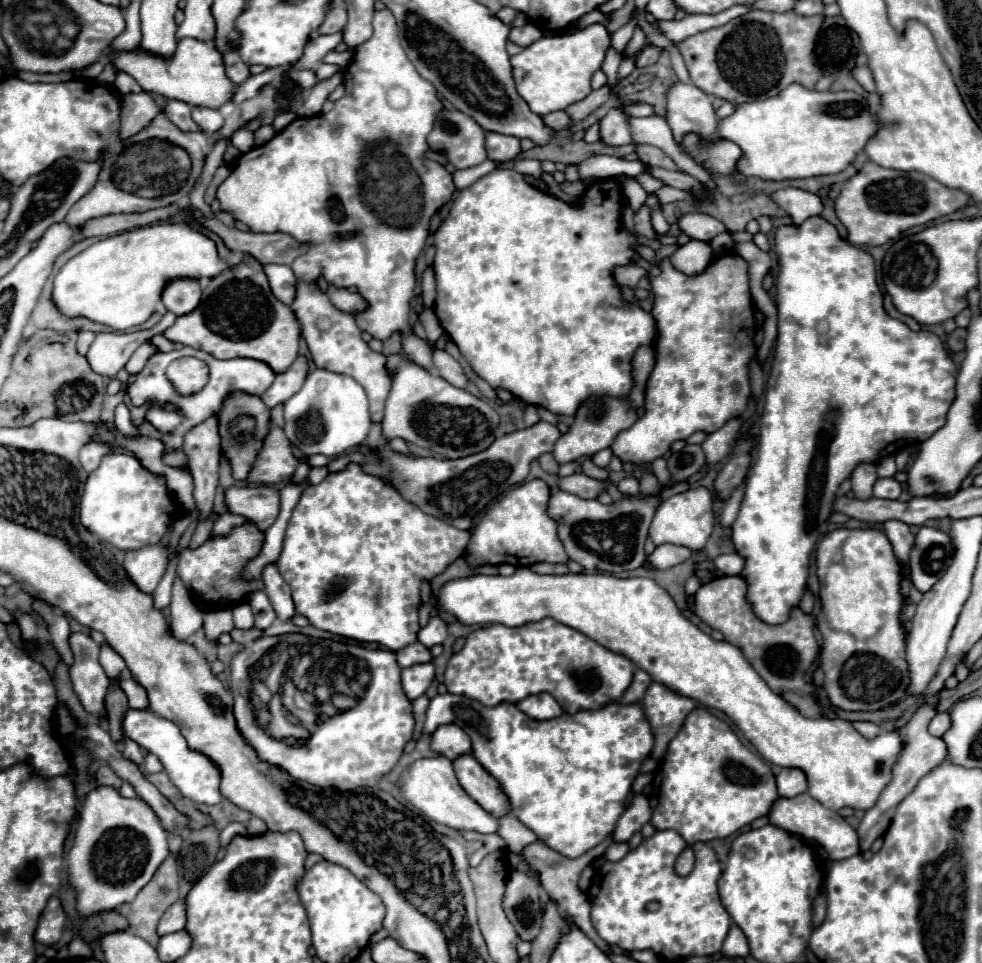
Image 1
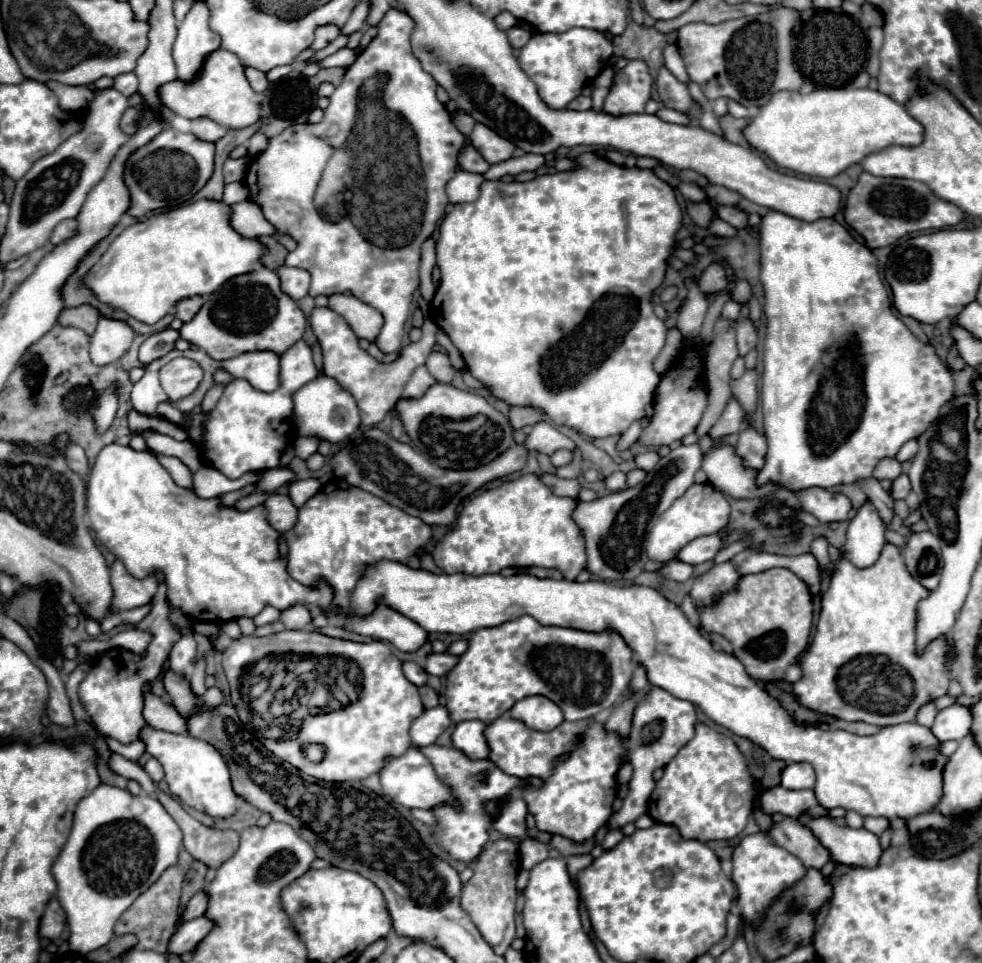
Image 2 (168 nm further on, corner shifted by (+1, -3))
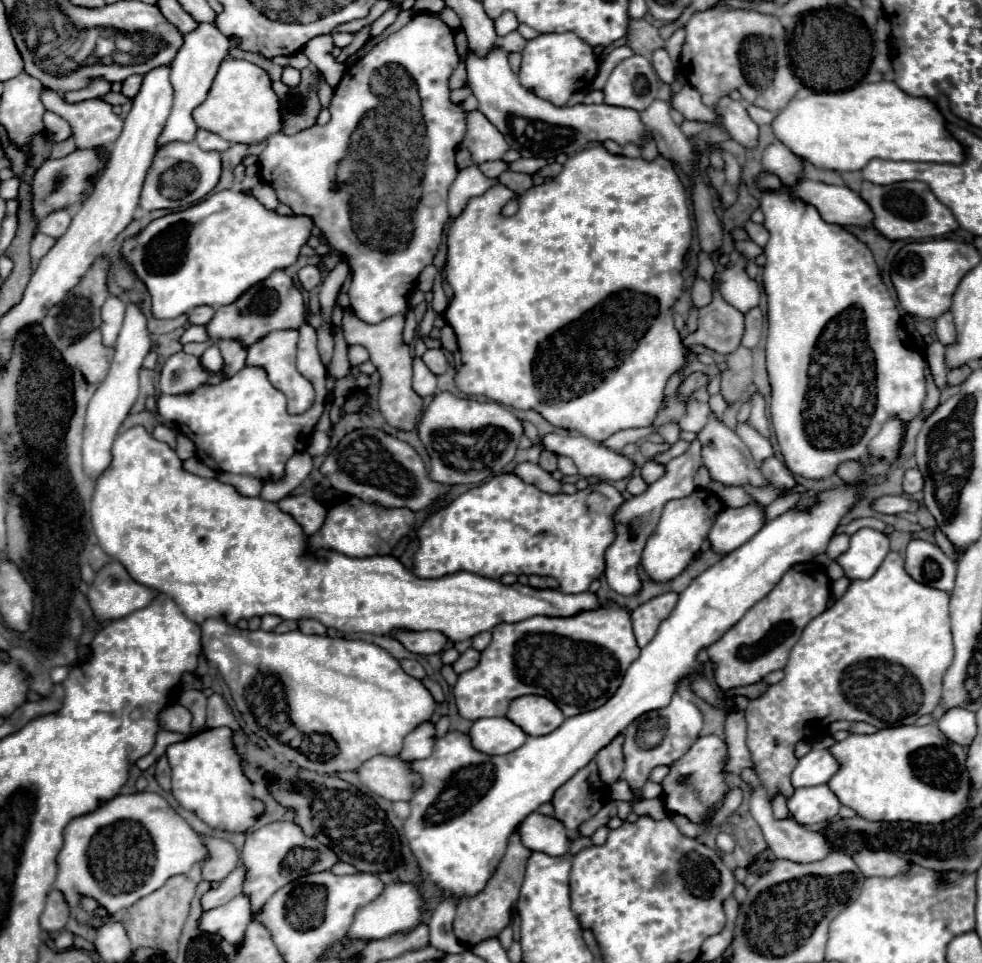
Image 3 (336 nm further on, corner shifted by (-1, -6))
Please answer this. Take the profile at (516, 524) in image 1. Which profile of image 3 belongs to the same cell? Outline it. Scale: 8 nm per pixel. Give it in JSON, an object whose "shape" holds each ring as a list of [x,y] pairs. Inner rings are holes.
{"shape":[[[500,474],[486,484],[460,494],[422,522],[418,528],[420,546],[412,558],[412,572],[418,578],[442,578],[446,574],[472,572],[492,580],[500,580],[504,574],[538,574],[558,580],[564,594],[586,592],[590,582],[600,578],[606,568],[604,552],[614,542],[614,514],[622,502],[624,496],[608,482],[590,484],[574,494],[546,494],[536,486],[522,482],[516,474]],[[590,492],[602,492],[606,496],[606,512],[600,516],[586,510],[584,502]]]}

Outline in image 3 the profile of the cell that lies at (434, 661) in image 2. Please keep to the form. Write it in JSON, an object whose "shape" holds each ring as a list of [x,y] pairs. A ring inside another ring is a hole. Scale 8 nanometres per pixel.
{"shape":[[[468,648],[456,662],[454,662],[454,672],[456,674],[462,674],[466,670],[472,670],[474,666],[478,666],[478,658],[480,658],[480,652],[474,650],[474,648]]]}

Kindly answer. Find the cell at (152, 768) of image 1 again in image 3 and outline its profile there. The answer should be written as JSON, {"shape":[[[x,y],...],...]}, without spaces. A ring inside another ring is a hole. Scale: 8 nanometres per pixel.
{"shape":[[[162,756],[156,764],[156,780],[162,786],[162,790],[170,792],[170,764],[168,764],[166,756]]]}

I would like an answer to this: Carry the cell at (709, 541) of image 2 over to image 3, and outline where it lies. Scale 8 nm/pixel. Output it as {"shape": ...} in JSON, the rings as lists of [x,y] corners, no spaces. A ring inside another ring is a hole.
{"shape":[[[748,504],[742,508],[724,508],[718,514],[708,538],[712,550],[728,554],[748,542],[766,522],[766,510],[760,504]]]}

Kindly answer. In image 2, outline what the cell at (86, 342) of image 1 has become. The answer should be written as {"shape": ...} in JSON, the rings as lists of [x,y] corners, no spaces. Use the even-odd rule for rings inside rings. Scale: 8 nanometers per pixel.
{"shape":[[[78,307],[78,309],[64,309],[58,321],[66,321],[66,325],[82,329],[86,335],[92,335],[98,323],[98,313],[92,307]]]}

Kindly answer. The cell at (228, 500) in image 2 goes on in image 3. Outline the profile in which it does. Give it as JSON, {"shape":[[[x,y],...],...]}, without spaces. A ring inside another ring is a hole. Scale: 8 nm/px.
{"shape":[[[222,472],[222,474],[218,474],[218,480],[232,484],[242,496],[258,496],[262,490],[262,482],[252,476],[236,476],[236,474]]]}

